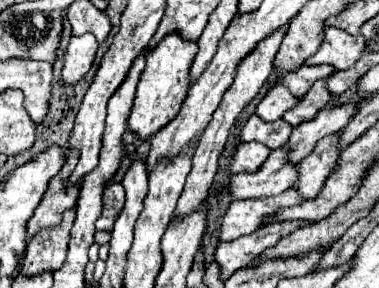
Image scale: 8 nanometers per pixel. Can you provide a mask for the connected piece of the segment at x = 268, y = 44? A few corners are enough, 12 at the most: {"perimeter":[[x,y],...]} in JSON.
{"perimeter":[[283,28],[235,74],[193,156],[173,216],[193,212],[213,184],[239,112],[273,70]]}

